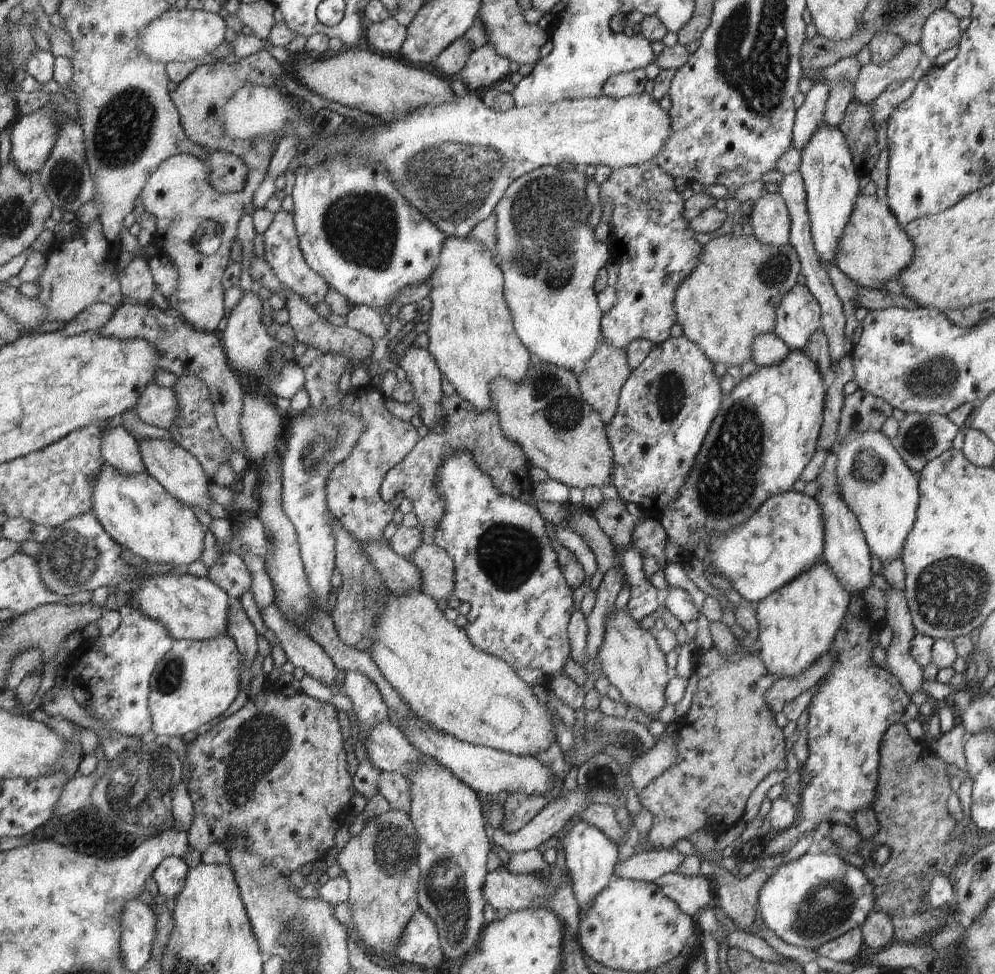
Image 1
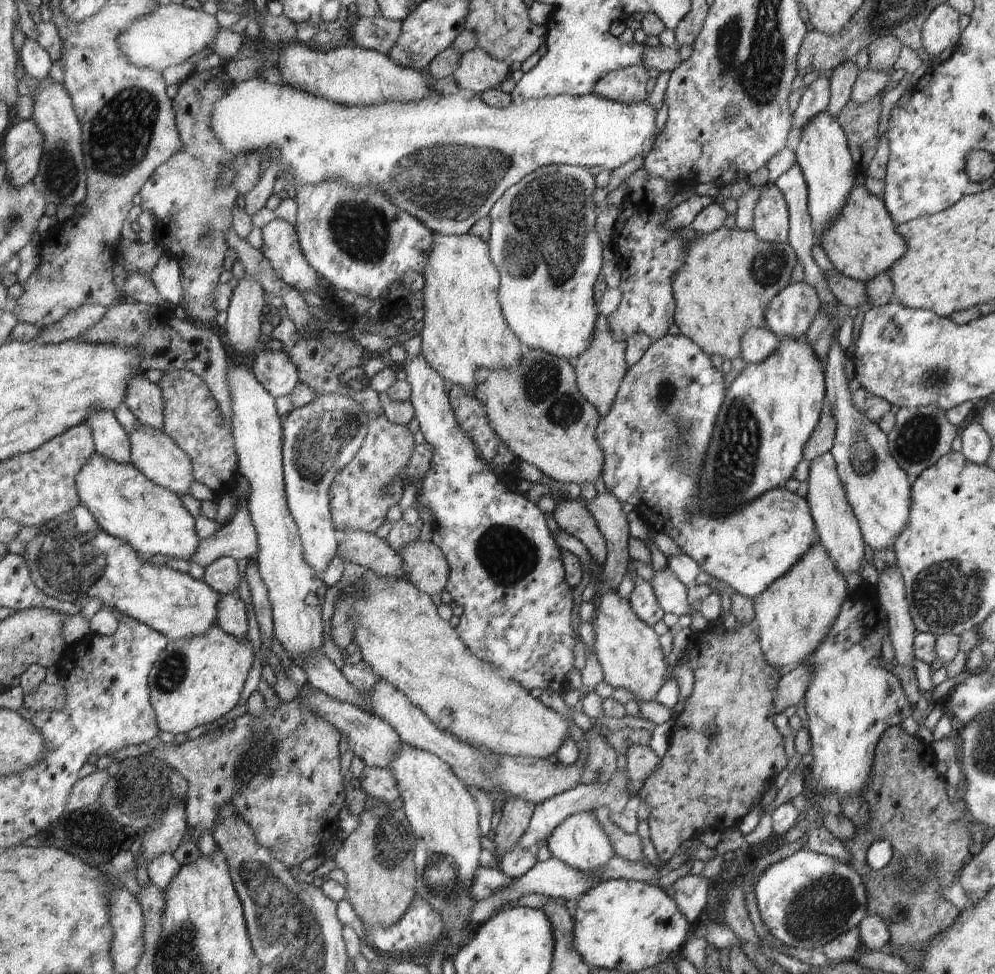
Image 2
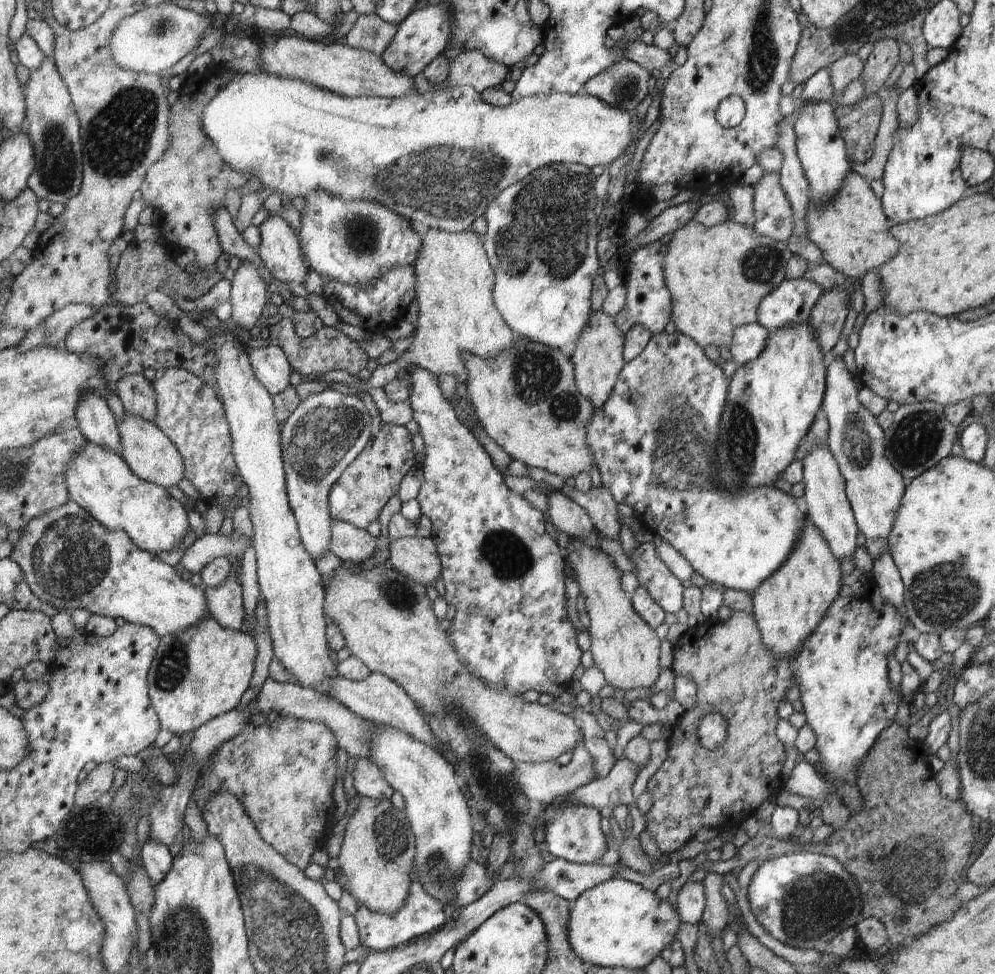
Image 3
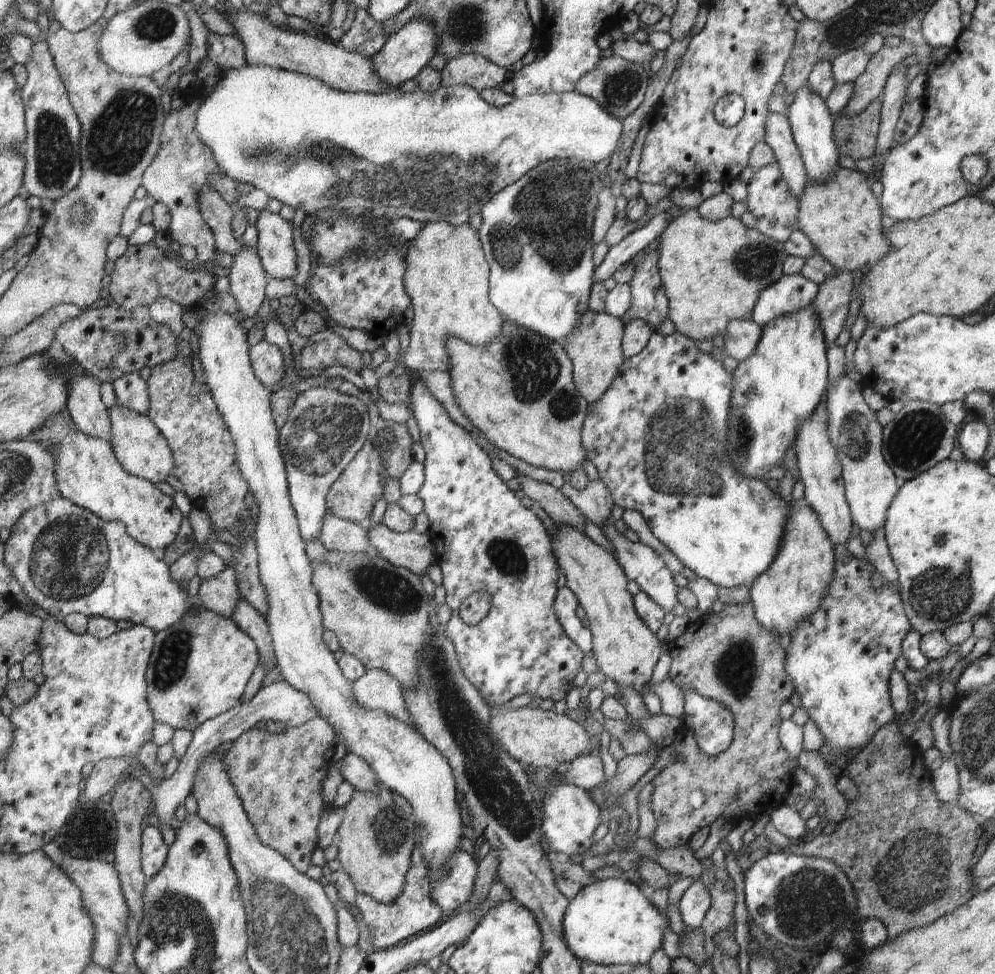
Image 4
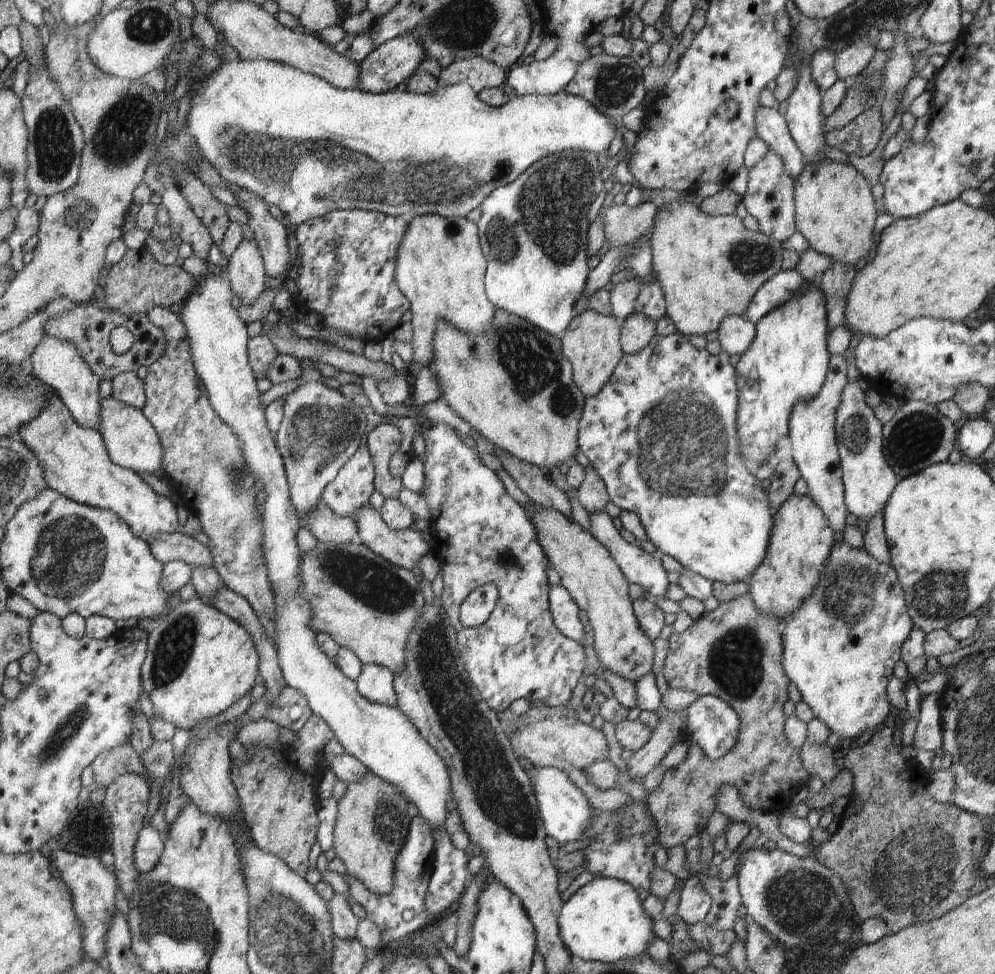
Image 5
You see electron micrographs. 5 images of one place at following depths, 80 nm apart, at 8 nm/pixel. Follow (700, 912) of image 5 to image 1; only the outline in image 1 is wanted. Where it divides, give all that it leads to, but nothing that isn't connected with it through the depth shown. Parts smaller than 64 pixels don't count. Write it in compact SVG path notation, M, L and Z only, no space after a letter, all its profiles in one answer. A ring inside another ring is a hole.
M668 873L654 882L662 892L675 902L684 914L695 918L697 912L710 904L711 878L707 875L693 876Z

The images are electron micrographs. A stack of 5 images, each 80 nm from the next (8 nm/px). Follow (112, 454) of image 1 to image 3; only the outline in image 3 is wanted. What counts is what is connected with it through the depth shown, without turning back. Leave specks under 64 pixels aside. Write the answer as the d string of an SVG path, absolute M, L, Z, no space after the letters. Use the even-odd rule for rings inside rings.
M87 390L86 394L82 394L82 398L78 400L74 417L78 421L77 428L82 430L82 434L86 436L89 443L102 446L104 450L110 450L110 452L121 456L120 430L118 430L117 421L103 398Z

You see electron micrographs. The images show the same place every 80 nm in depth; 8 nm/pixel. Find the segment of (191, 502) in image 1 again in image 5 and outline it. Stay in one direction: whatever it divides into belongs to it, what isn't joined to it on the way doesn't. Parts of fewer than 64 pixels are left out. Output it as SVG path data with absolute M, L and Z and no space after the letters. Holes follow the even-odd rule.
M111 395L101 400L100 419L102 422L99 434L105 440L106 452L114 464L134 473L154 474L155 471L162 469L164 462L162 442L158 438L158 432L141 410L126 406Z

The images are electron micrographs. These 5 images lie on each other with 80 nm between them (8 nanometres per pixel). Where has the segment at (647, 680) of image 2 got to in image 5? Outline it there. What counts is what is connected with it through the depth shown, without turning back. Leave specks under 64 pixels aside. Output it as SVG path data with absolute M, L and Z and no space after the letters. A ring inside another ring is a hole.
M534 505L536 512L534 512L534 509L526 510L526 512L530 515L530 522L533 523L534 530L537 532L538 544L542 547L547 562L558 572L561 580L560 585L568 589L580 609L586 610L589 622L594 629L590 633L590 637L594 641L594 650L601 664L610 672L633 683L636 682L641 676L652 670L654 647L647 634L641 629L634 614L633 602L629 597L629 580L624 576L617 562L614 562L608 549L579 523L563 515L559 510Z

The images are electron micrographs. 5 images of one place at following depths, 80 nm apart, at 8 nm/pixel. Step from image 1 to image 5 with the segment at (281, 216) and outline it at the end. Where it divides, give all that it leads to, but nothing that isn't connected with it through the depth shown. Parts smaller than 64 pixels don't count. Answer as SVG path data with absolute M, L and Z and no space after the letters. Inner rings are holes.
M245 189L235 190L238 198L238 207L242 208L250 218L250 230L254 232L253 241L260 254L263 256L263 264L266 275L288 275L291 258L288 250L288 228L282 224L282 220L274 218L267 210L267 205L262 198Z

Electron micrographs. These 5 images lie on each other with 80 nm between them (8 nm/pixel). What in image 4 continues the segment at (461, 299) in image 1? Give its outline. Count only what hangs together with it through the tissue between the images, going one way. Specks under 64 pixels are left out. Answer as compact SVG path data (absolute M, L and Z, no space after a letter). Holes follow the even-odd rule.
M428 222L422 226L418 236L408 241L406 250L406 274L404 274L404 286L406 294L412 300L414 321L411 325L410 346L404 354L398 355L394 360L384 362L376 368L376 376L386 378L390 376L398 366L404 366L409 373L416 376L423 371L447 371L450 364L450 354L446 350L446 338L460 338L470 346L486 346L494 342L502 334L502 324L505 319L492 305L489 298L490 268L486 261L477 230L469 224L452 226L448 222Z

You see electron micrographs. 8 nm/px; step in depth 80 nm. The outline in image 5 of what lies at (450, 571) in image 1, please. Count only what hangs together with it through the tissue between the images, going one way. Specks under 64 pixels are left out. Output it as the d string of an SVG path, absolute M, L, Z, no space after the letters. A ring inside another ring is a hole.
M371 505L358 510L354 521L363 545L394 566L413 570L431 552L431 546L420 533L411 528L400 531L390 529Z

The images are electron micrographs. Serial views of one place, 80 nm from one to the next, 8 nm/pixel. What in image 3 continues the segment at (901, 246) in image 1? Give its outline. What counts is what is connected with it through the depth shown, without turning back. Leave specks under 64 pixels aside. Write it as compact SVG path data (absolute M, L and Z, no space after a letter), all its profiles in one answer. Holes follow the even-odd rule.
M852 172L846 176L834 202L818 208L810 201L806 212L809 240L820 248L825 263L852 280L864 278L869 270L880 268L898 254L900 244L890 234L887 222L881 198L874 194L861 174Z

